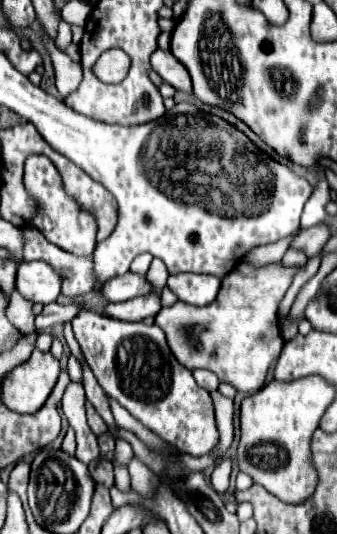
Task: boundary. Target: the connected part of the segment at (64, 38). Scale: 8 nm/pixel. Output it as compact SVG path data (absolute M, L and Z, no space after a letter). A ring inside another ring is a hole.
M62 21L60 23L60 35L56 39L56 47L66 47L66 43L72 43L72 29L70 29L70 23Z

